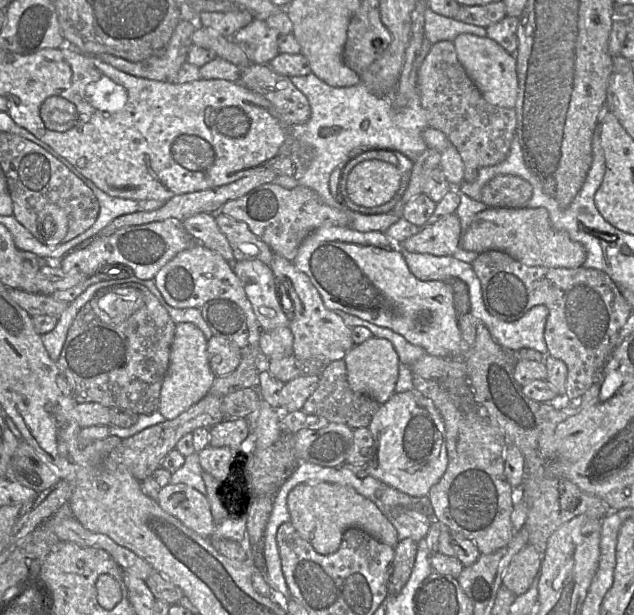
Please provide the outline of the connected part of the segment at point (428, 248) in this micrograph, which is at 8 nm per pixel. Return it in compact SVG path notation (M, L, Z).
M456 213L445 216L401 243L403 249L412 253L452 256L459 247L461 223Z

